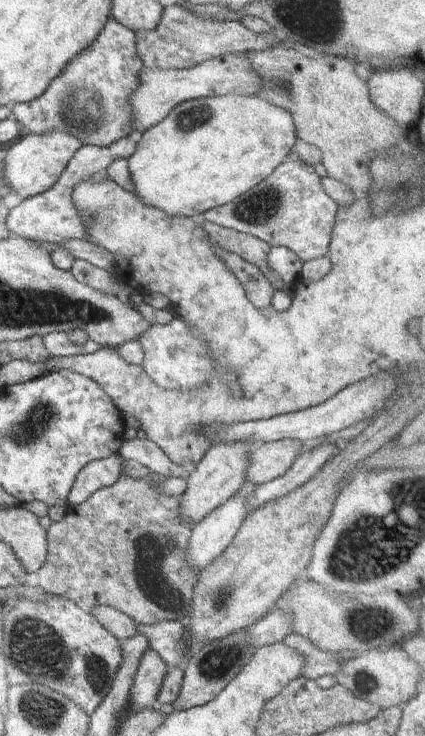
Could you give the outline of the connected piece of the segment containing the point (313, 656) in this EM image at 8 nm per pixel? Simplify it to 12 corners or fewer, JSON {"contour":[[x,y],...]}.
{"contour":[[296,633],[284,640],[306,656],[301,675],[337,675],[345,664]]}

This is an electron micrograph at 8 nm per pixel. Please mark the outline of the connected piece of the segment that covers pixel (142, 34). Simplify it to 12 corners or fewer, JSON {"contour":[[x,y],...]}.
{"contour":[[167,6],[154,30],[136,31],[153,69],[189,69],[220,55],[265,51],[274,30],[207,21]]}

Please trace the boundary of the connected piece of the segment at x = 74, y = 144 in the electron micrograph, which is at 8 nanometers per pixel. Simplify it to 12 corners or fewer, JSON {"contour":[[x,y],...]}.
{"contour":[[59,130],[7,150],[7,187],[50,190],[82,145]]}

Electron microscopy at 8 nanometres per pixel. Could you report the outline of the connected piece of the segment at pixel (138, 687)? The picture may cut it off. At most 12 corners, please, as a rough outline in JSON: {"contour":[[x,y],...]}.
{"contour":[[152,647],[134,675],[129,715],[156,706],[167,664]]}

